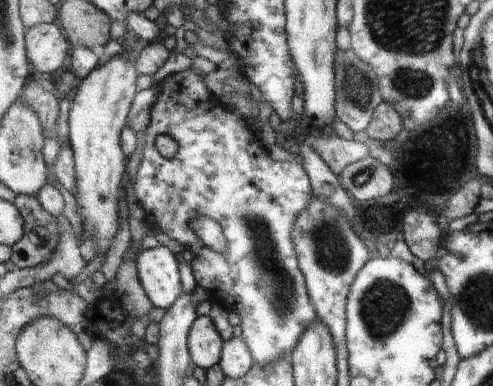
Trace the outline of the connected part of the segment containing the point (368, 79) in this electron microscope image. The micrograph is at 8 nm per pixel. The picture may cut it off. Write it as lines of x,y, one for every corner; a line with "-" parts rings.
349,47
345,53
336,50
335,72
336,72
336,117
338,117
352,131
364,131
371,123
375,108
384,101
379,85
377,85
377,75
375,71
367,65

